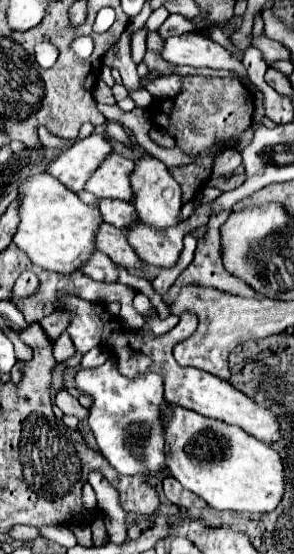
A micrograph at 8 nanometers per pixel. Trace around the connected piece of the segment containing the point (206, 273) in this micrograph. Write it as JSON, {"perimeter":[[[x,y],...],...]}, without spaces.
{"perimeter":[[[221,211],[209,219],[207,223],[207,233],[205,237],[199,239],[197,243],[197,251],[195,251],[195,259],[193,263],[177,277],[177,281],[173,283],[173,287],[163,295],[163,301],[169,305],[179,287],[183,287],[183,283],[195,283],[195,285],[209,285],[233,295],[243,295],[243,297],[259,297],[259,293],[255,293],[253,289],[249,289],[249,285],[245,281],[235,279],[231,273],[225,271],[221,257],[219,257],[219,229],[221,225],[228,219],[230,211]]]}

